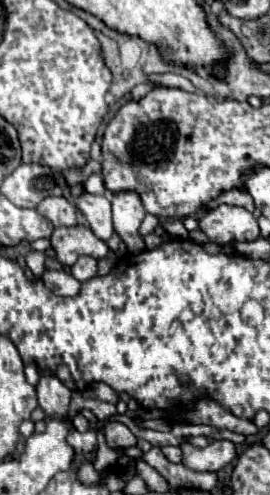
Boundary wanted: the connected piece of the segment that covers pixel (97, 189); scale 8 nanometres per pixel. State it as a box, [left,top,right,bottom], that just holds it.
[84,175,106,195]

